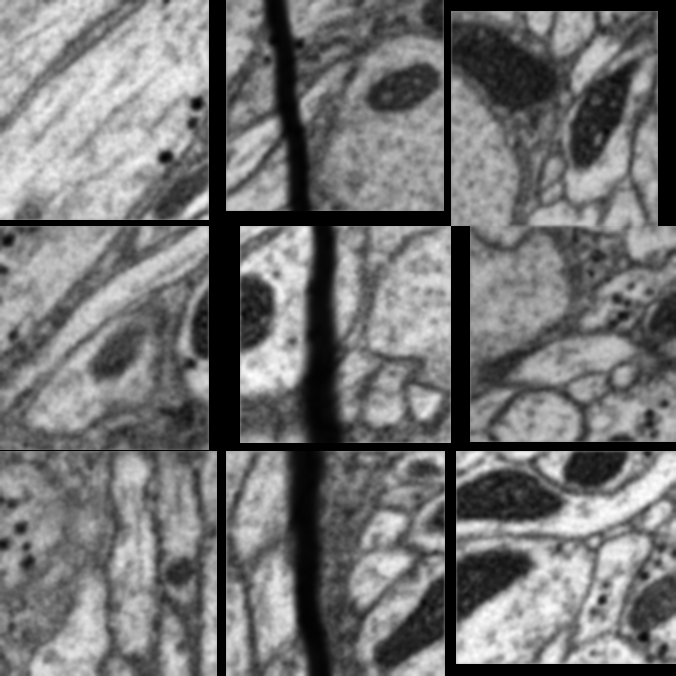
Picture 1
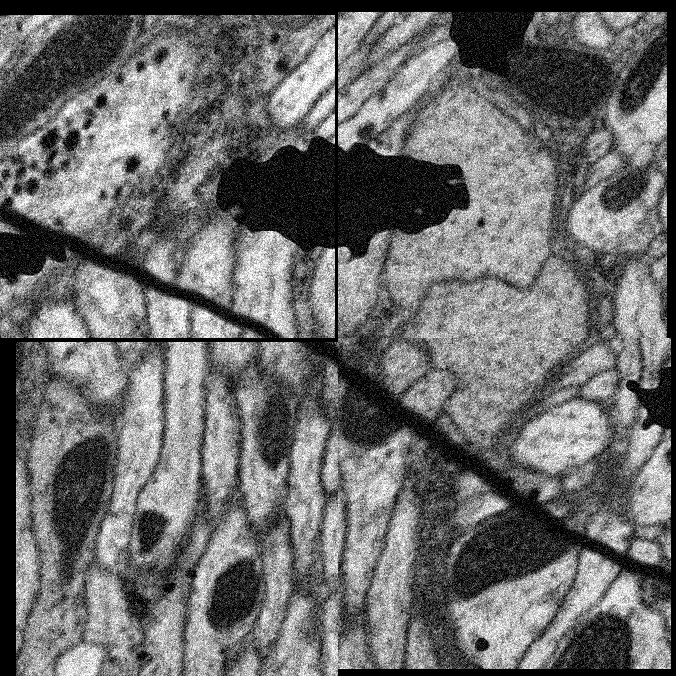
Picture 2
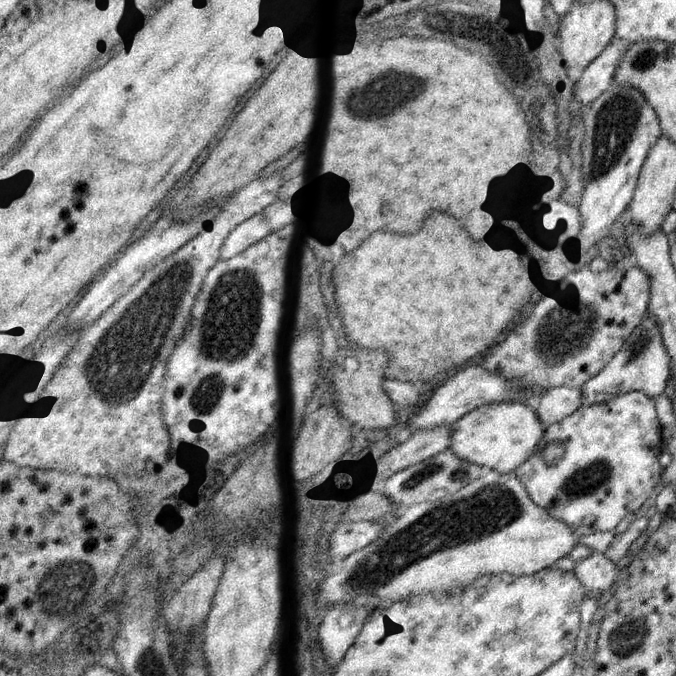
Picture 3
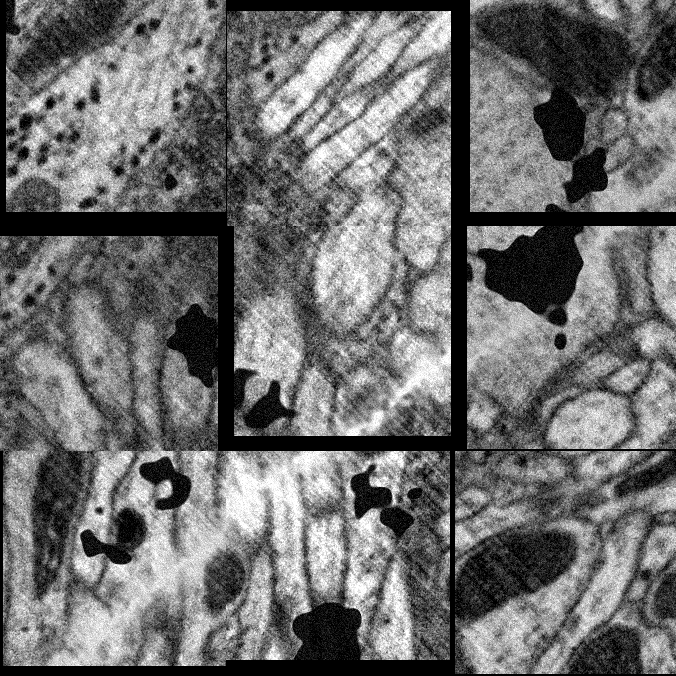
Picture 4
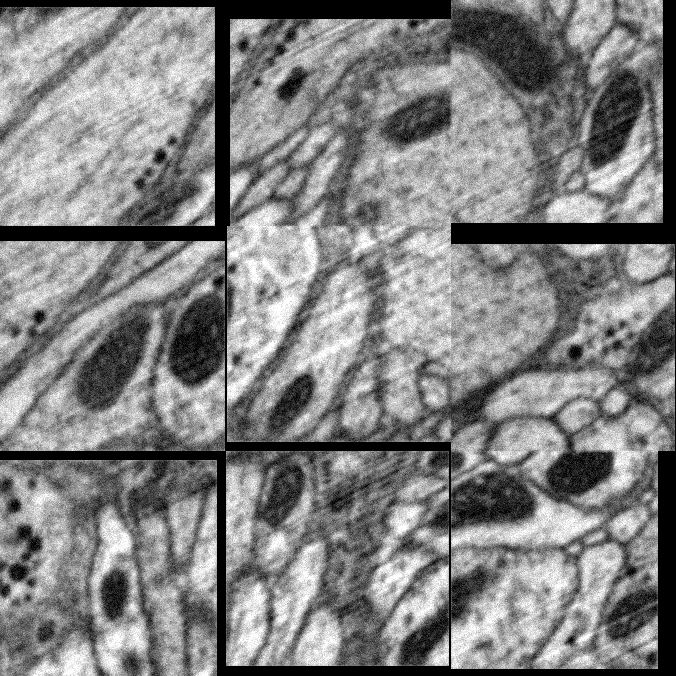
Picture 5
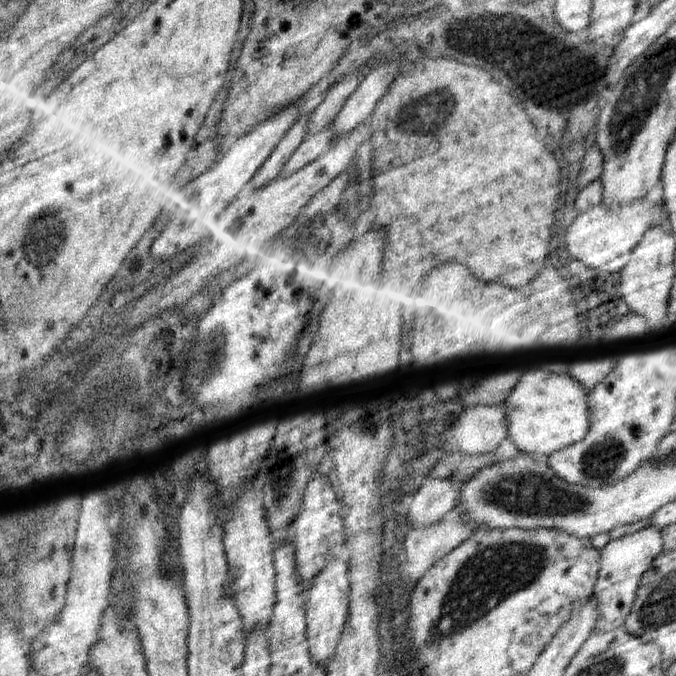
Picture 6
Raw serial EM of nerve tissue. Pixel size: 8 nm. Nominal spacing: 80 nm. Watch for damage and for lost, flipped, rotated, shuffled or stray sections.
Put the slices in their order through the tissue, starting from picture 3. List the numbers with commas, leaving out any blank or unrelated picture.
3, 5, 1, 6, 4, 2

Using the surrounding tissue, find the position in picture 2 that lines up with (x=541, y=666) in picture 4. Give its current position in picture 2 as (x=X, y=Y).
(x=530, y=657)

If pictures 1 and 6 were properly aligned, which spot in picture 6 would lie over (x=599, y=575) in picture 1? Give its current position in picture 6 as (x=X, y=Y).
(x=602, y=576)

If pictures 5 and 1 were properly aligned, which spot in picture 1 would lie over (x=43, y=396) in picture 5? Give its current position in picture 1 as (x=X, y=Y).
(x=46, y=377)

